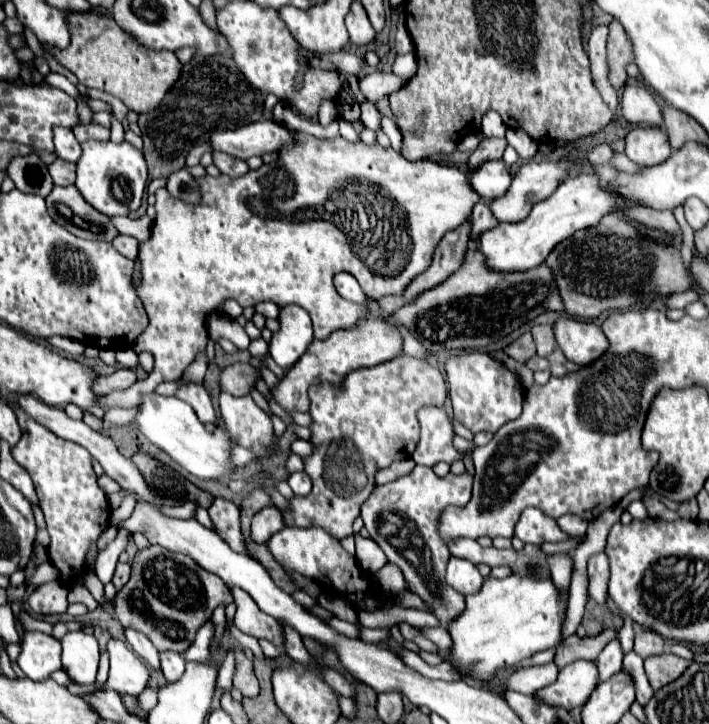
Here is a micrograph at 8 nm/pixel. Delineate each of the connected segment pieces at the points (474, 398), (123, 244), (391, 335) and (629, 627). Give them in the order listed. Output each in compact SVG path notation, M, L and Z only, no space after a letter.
M469 352L461 356L453 356L445 364L449 396L453 402L455 418L469 428L473 434L477 432L497 432L505 422L515 420L521 414L525 388L519 378L507 370L501 362L493 360L483 352Z
M119 236L119 238L113 240L113 246L115 246L125 258L131 258L131 260L137 258L137 246L139 246L137 238L131 238L131 236Z
M369 316L367 320L359 322L355 328L335 330L325 340L313 340L307 346L305 354L289 370L285 370L285 374L279 378L279 382L271 388L271 396L285 412L307 412L309 410L307 390L313 384L329 382L329 384L341 388L345 376L351 370L387 362L401 354L401 346L403 346L403 338L397 332L397 328L393 328L391 324L387 324L385 320L381 320L377 316Z
M627 616L623 618L625 618L625 624L619 630L619 642L621 642L621 650L627 654L633 650L633 622Z

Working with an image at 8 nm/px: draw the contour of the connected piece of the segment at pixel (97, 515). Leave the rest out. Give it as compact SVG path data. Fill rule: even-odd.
M13 408L21 426L22 436L11 454L17 464L21 464L37 490L41 510L45 514L47 532L51 536L49 558L59 568L61 580L75 580L85 570L85 552L89 542L97 540L99 534L109 526L109 502L105 504L105 492L97 484L97 476L91 466L91 454L77 446L75 442L57 438L45 426L33 422L20 408ZM107 512L107 526L105 526Z

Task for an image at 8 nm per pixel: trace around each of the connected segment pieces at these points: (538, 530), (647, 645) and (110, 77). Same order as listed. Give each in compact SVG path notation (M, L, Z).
M527 508L521 514L519 524L515 528L515 536L525 544L543 544L569 538L565 532L561 532L557 522L539 508Z
M637 630L637 634L635 634L635 652L641 658L659 656L659 654L665 652L665 642L653 630Z
M95 12L87 14L69 14L69 24L73 30L73 42L67 50L47 48L61 66L71 70L81 84L87 88L103 90L119 98L129 110L149 112L155 110L165 96L165 90L177 82L181 76L181 62L169 50L149 50L143 44L129 38L111 16L97 16Z

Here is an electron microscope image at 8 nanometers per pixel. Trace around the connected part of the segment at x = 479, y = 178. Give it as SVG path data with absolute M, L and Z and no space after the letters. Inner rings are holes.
M501 160L481 164L471 176L473 190L485 202L491 202L491 200L499 198L501 194L505 194L509 184L511 184L511 176L509 176L509 172Z

